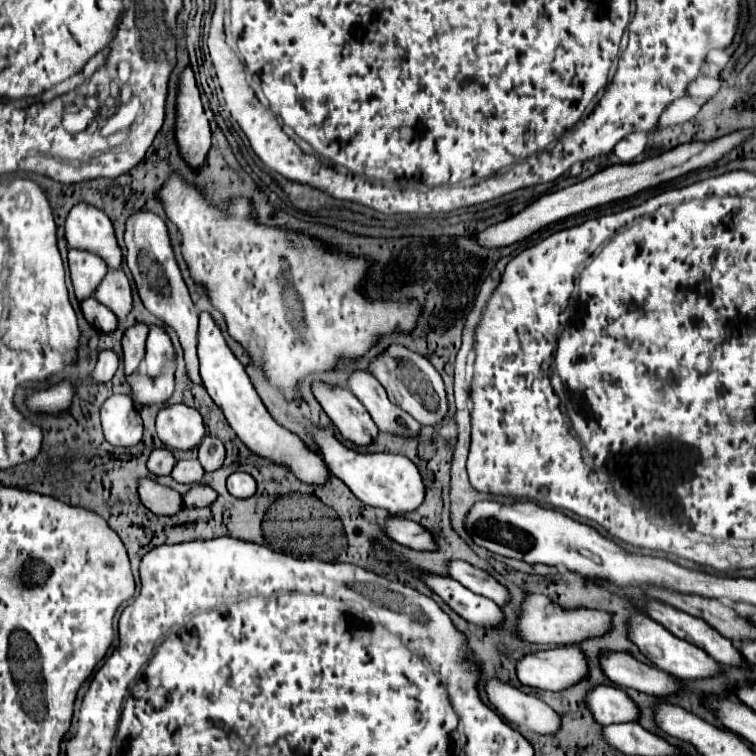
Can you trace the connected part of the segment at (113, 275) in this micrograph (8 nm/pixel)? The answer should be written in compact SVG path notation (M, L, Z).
M121 268L109 270L101 280L101 284L97 286L97 290L93 292L93 296L101 304L105 304L119 320L125 320L125 316L131 310L131 302L133 302L131 284Z

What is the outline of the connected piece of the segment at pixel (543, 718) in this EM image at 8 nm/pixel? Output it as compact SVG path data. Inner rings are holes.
M485 678L483 688L489 702L511 726L539 734L557 732L559 716L535 694L525 694L499 678Z

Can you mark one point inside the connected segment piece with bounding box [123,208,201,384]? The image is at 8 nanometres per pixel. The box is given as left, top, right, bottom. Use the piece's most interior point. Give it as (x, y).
(150, 257)

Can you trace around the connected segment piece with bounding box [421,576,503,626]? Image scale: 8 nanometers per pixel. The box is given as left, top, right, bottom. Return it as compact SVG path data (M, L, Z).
M421 576L421 580L425 580L429 588L467 622L473 622L477 626L497 626L503 618L503 612L495 602L479 594L473 594L453 578Z

